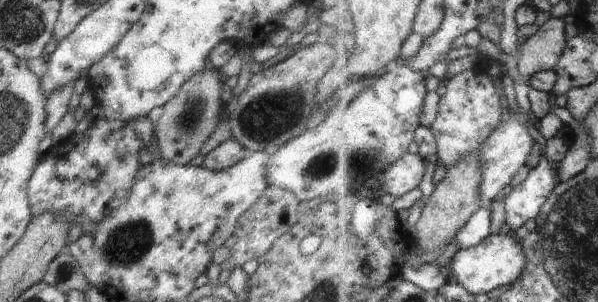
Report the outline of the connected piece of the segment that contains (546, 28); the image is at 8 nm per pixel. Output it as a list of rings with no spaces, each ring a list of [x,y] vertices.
[[[552,16],[535,35],[521,41],[518,56],[521,74],[530,78],[540,71],[556,71],[569,43],[566,18]]]

